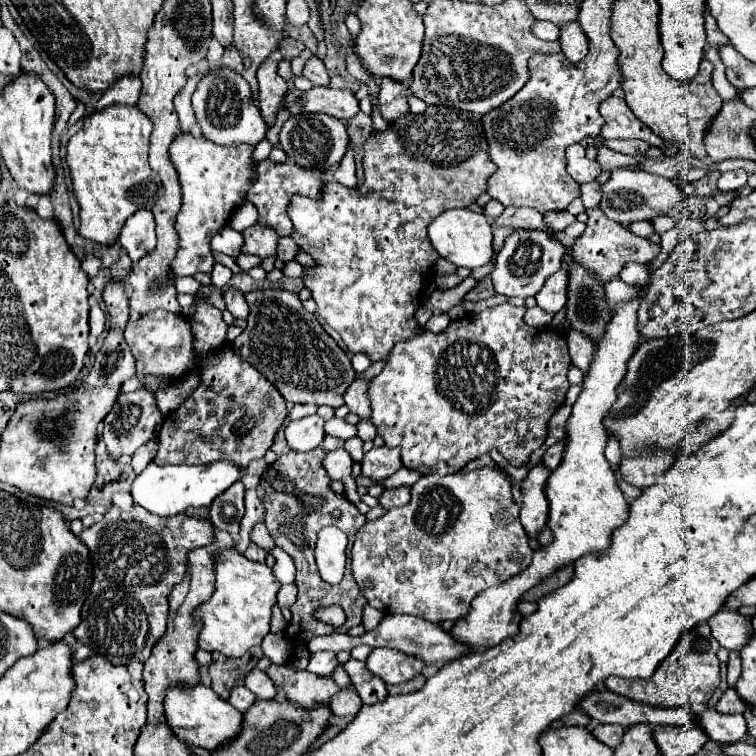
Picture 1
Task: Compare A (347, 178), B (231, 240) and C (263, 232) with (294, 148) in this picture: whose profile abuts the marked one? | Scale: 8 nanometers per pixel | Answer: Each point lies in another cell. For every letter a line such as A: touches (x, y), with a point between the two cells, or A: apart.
A: touches (342, 158)
B: apart
C: apart

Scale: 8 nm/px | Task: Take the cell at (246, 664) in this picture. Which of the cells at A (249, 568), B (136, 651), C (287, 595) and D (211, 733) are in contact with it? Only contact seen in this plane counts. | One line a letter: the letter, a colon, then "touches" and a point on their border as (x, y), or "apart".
A: touches (235, 657)
B: apart
C: apart
D: touches (218, 694)

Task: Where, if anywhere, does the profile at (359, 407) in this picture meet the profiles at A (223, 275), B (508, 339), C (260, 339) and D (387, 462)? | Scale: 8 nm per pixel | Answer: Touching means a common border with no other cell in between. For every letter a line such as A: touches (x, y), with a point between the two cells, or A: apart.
A: apart
B: touches (369, 400)
C: touches (346, 389)
D: apart

